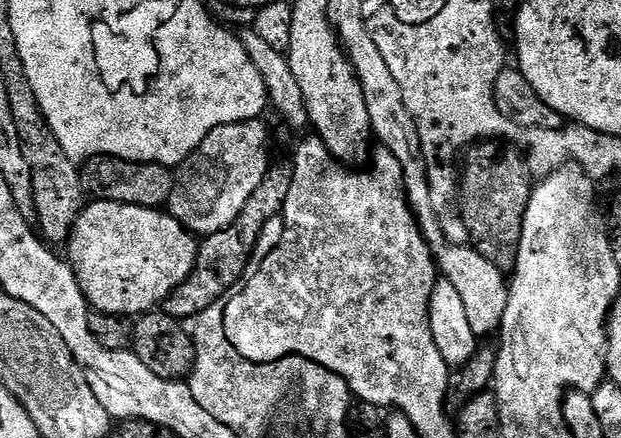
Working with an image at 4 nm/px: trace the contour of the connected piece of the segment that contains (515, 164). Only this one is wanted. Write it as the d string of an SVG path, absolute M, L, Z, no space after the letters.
M486 141L469 148L460 167L457 205L458 212L462 214L462 223L467 227L469 246L480 252L492 265L510 269L513 268L518 256L518 242L522 236L522 222L530 200L532 176L529 167L526 166L525 158L517 150L505 151L502 147L505 146Z

